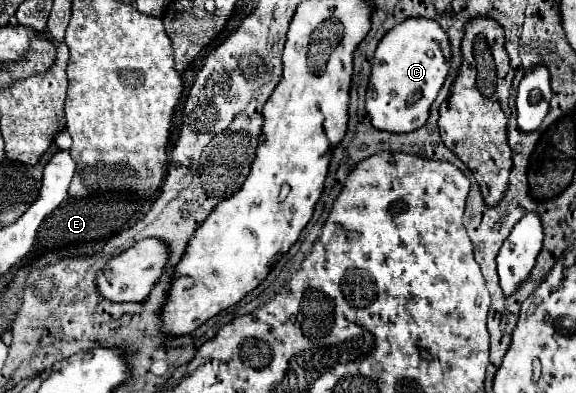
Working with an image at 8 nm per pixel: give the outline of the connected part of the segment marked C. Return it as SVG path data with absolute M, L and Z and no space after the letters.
M411 17L393 27L379 43L367 89L367 113L379 131L409 133L429 119L429 107L451 69L451 41L437 21Z

